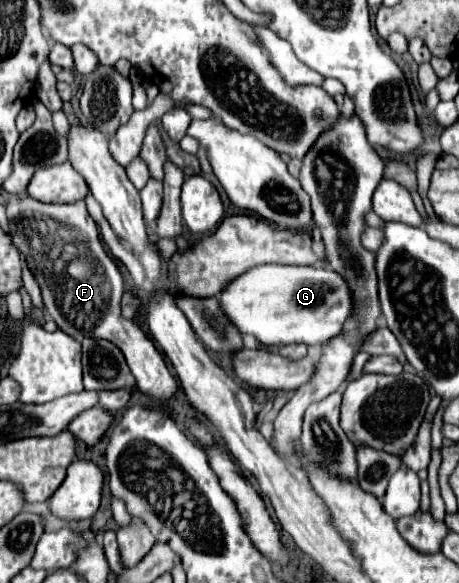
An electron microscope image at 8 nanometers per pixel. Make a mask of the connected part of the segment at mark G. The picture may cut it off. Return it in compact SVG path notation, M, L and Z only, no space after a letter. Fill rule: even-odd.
M317 266L251 268L245 276L229 282L217 300L243 334L253 334L265 346L323 346L325 340L339 336L343 324L353 316L353 294L347 280L333 268Z

